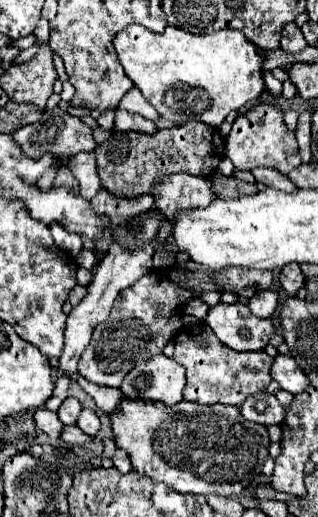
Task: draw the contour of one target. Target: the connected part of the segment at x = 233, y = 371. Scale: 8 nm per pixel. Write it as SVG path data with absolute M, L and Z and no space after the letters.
M202 323L186 325L178 333L174 347L174 361L186 369L186 387L182 391L186 401L208 403L208 405L226 403L238 407L248 395L262 393L266 385L272 381L270 377L272 357L266 351L254 351L254 353L232 351L214 337L210 327Z

